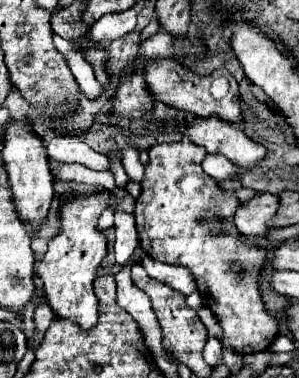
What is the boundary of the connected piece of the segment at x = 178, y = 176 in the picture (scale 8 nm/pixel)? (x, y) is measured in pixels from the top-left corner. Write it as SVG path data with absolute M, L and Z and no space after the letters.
M183 137L181 141L159 143L151 147L149 167L145 169L145 179L141 183L143 191L137 197L133 215L135 215L135 225L137 225L143 251L153 259L185 265L191 269L205 305L215 313L223 329L223 345L229 351L243 357L249 353L259 353L269 349L279 331L279 319L271 311L267 311L259 289L259 277L265 265L267 249L253 245L241 233L237 233L237 227L233 225L233 211L237 211L241 203L231 189L223 189L219 181L203 173L201 161L205 157L207 157L207 149L201 145L195 145L187 137Z

